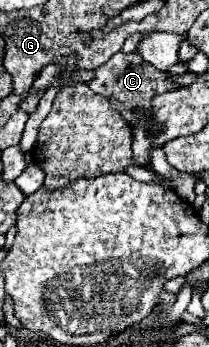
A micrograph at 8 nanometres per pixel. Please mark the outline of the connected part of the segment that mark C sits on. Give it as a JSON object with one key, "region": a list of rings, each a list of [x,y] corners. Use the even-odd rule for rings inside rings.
{"region":[[[115,53],[105,65],[101,65],[99,69],[95,69],[95,79],[89,83],[89,87],[105,97],[115,97],[117,101],[121,101],[127,109],[133,107],[151,107],[151,97],[155,97],[157,93],[165,93],[165,91],[173,91],[179,89],[179,85],[171,83],[167,77],[171,77],[169,73],[159,71],[157,67],[145,63],[137,53]]]}

